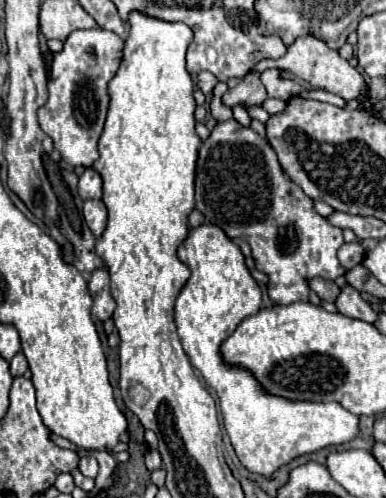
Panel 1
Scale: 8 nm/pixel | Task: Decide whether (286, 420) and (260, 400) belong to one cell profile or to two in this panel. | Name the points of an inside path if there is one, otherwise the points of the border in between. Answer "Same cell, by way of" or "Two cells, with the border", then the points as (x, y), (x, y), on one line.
Same cell, by way of (270, 413)

